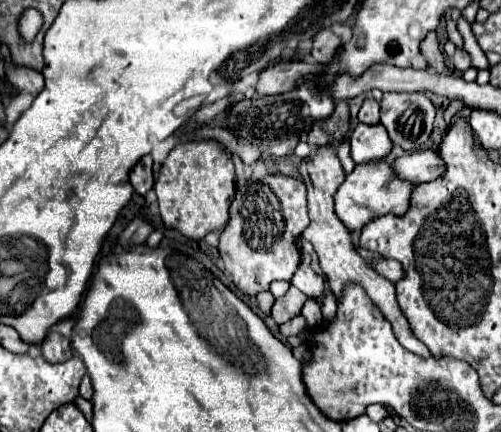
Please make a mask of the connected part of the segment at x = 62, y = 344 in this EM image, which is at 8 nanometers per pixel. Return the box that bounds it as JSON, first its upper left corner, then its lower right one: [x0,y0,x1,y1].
[42,331,72,363]

